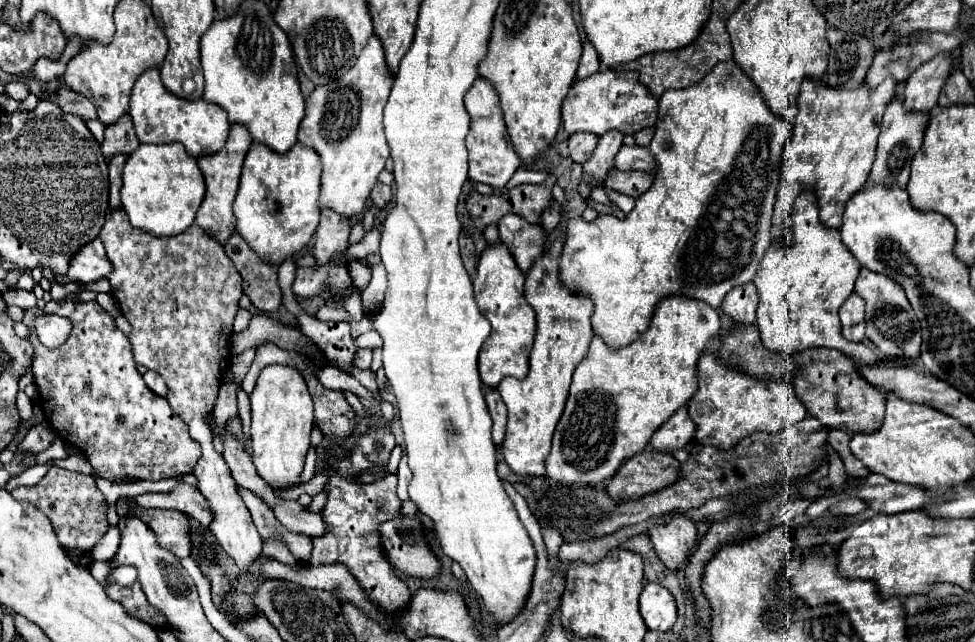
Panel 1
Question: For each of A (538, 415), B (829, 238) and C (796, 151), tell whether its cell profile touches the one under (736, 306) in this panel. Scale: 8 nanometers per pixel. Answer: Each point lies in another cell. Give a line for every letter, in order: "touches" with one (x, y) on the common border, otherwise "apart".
A: apart
B: touches (759, 300)
C: apart

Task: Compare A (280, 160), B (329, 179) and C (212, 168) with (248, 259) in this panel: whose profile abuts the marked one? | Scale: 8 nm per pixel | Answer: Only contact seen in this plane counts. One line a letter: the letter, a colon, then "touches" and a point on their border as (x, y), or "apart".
A: touches (253, 250)
B: apart
C: touches (228, 239)

